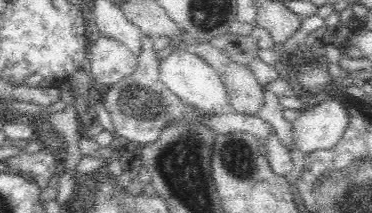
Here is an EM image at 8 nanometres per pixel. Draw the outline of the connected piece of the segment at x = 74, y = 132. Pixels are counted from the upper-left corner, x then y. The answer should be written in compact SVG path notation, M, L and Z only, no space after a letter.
M74 103L72 105L68 105L66 107L66 111L62 111L62 113L52 113L50 115L50 125L52 127L56 127L66 139L68 139L68 149L66 149L66 159L62 159L62 169L74 169L78 163L80 163L80 159L84 157L82 155L82 151L80 151L80 141L82 141L82 129L84 129L84 121L82 121L82 117L78 115L78 111L76 111L76 107L74 107Z

